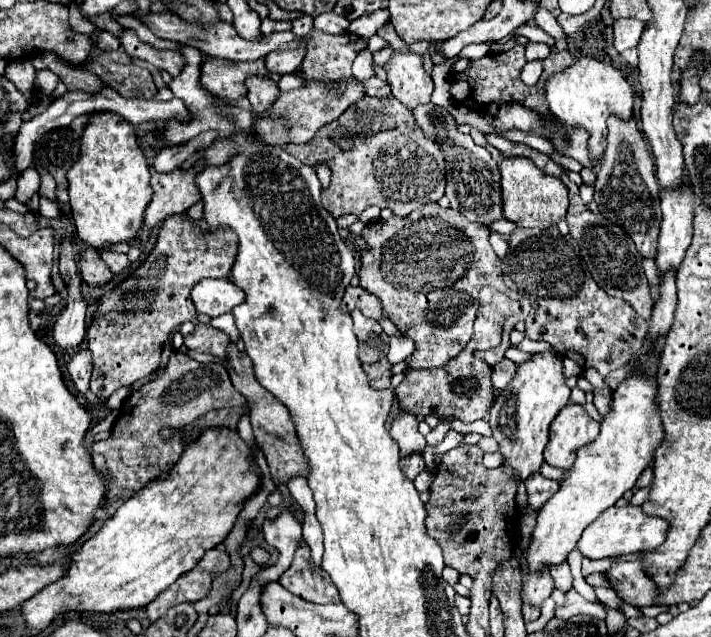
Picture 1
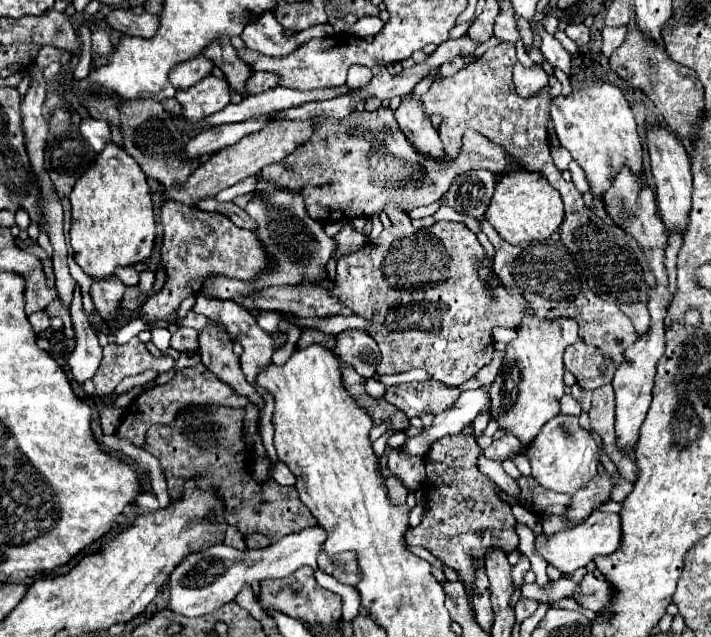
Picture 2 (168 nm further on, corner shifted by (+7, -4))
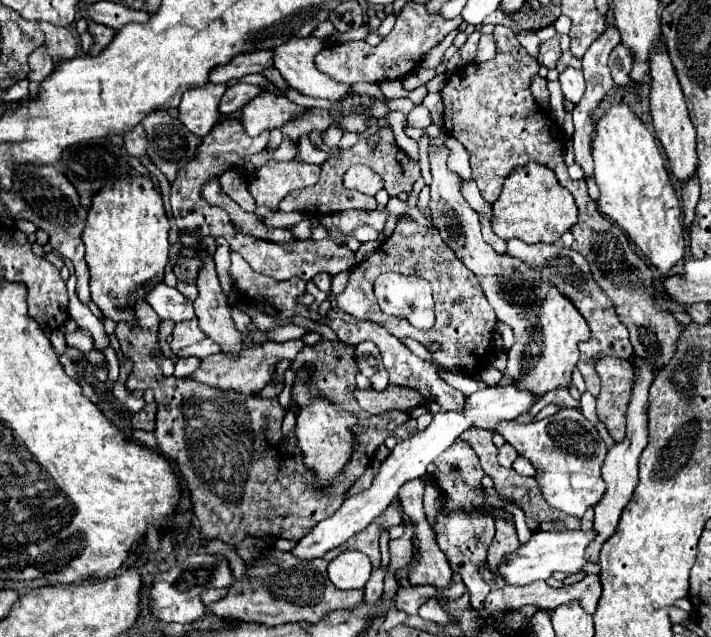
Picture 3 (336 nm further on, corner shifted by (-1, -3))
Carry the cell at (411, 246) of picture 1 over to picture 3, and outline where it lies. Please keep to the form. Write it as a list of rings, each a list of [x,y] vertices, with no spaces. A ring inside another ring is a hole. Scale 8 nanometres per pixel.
[[[404,213],[398,219],[398,225],[394,229],[392,237],[386,239],[382,243],[382,247],[364,261],[364,267],[354,267],[350,271],[348,287],[336,297],[336,303],[342,311],[346,311],[358,319],[368,319],[368,321],[382,325],[398,339],[412,337],[418,343],[422,343],[424,347],[428,347],[430,343],[438,343],[440,351],[430,353],[432,361],[436,365],[448,369],[450,373],[464,373],[464,375],[474,373],[476,375],[480,369],[484,369],[488,365],[488,359],[492,355],[490,343],[492,343],[492,333],[494,333],[494,325],[496,325],[496,315],[494,315],[494,309],[490,307],[490,303],[486,301],[486,295],[484,295],[476,275],[470,269],[466,269],[462,259],[456,257],[456,253],[440,237],[438,229],[434,229],[434,227],[428,229],[428,227],[420,225],[408,213]],[[386,271],[396,271],[402,275],[416,275],[416,277],[428,279],[432,283],[434,301],[436,301],[436,307],[434,307],[436,323],[432,329],[428,329],[428,331],[416,329],[408,323],[408,319],[392,317],[392,315],[386,315],[380,311],[376,297],[374,297],[372,283],[380,273],[386,273]]]

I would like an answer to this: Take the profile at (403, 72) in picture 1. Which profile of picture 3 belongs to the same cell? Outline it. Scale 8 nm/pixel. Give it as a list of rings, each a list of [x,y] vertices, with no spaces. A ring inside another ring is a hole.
[[[448,145],[430,147],[428,153],[428,165],[432,173],[432,223],[444,241],[448,241],[452,251],[478,277],[488,303],[496,311],[498,321],[510,325],[514,331],[514,345],[508,349],[508,365],[504,373],[514,379],[518,389],[526,389],[536,397],[542,397],[544,393],[558,387],[570,387],[570,373],[578,361],[578,343],[590,339],[588,323],[554,285],[540,281],[540,275],[532,267],[504,253],[498,255],[482,239],[478,213],[462,195],[462,177],[448,169],[448,155]]]

